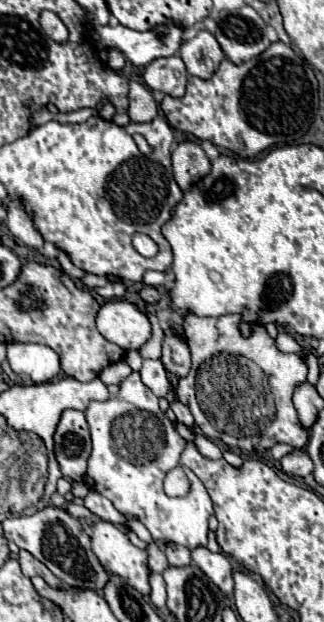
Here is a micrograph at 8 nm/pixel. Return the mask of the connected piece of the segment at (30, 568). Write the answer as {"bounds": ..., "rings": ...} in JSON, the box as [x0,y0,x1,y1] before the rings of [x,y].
{"bounds":[19,550,63,588],"rings":[[[19,550],[19,562],[21,562],[21,570],[23,570],[25,576],[29,576],[29,578],[41,576],[47,584],[51,584],[51,586],[55,586],[55,588],[61,588],[61,586],[63,586],[61,580],[55,578],[55,576],[49,572],[49,568],[47,568],[43,562],[39,562],[33,554],[29,554],[27,550]]]}

